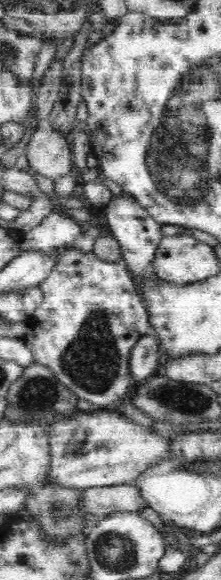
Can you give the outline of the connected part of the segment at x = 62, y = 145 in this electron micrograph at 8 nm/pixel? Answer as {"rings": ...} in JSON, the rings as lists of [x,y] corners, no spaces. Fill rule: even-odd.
{"rings":[[[39,128],[31,135],[24,149],[28,164],[35,174],[56,180],[75,170],[69,136],[48,128]]]}

